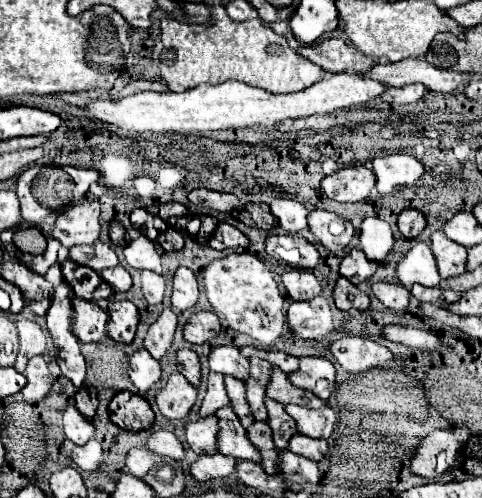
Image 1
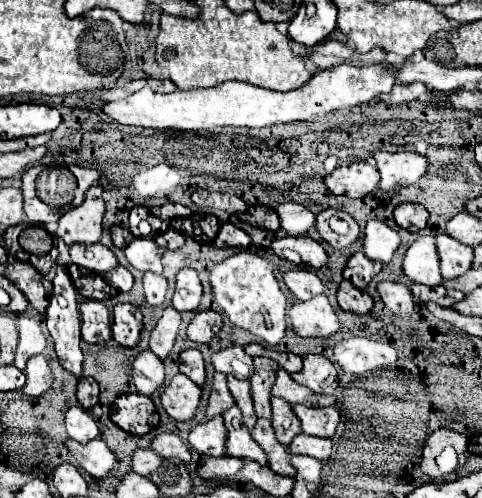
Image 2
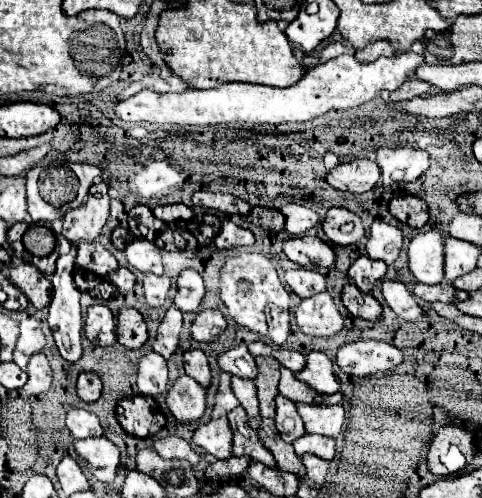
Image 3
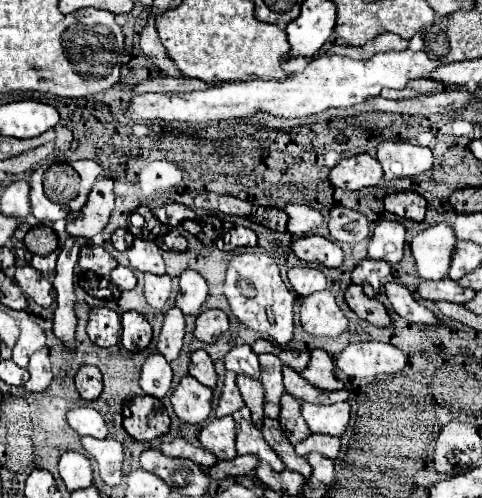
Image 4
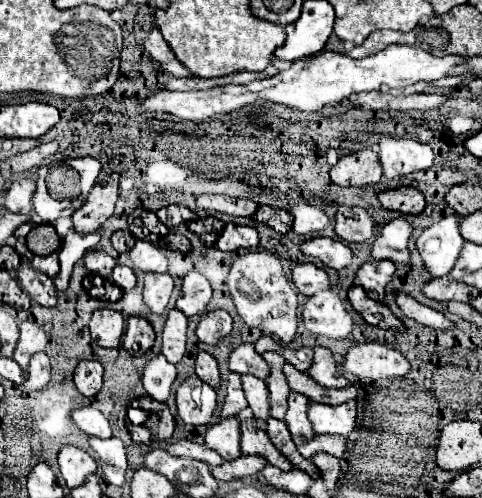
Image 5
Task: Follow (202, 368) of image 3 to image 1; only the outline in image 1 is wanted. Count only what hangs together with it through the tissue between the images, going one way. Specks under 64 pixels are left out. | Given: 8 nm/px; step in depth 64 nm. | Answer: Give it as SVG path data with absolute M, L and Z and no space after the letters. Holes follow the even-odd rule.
M182 348L176 352L176 362L178 362L178 372L192 384L198 386L200 384L200 362L196 352Z

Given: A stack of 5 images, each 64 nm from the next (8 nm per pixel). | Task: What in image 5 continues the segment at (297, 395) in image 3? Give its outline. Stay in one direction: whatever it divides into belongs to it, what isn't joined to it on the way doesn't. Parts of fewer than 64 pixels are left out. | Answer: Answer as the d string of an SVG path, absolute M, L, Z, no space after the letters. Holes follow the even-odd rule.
M284 364L284 376L286 376L292 392L304 394L308 400L320 402L320 404L332 404L334 402L336 392L332 392L328 388L320 388L320 384L316 384L308 374L302 374L296 368L292 368L292 364Z

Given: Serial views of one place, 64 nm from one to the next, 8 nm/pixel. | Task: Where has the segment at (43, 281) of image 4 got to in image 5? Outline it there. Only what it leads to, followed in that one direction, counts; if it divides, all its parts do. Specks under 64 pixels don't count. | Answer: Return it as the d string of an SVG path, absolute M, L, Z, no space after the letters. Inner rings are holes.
M18 268L16 274L18 284L26 290L26 294L36 300L40 306L54 306L56 304L56 288L50 276L44 276L44 272L38 272L34 268Z

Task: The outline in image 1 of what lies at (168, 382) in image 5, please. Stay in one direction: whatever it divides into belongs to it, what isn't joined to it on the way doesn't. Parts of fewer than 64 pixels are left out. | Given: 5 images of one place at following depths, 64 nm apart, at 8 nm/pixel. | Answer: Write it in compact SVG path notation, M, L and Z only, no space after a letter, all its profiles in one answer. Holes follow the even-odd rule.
M138 348L130 356L128 364L130 364L128 366L128 376L130 376L132 384L142 392L150 390L162 376L158 360L154 360L146 348Z

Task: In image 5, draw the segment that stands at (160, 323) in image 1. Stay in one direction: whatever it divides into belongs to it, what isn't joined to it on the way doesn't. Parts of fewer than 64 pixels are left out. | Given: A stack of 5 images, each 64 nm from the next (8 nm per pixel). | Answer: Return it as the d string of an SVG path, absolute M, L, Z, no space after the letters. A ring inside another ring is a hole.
M178 308L168 312L168 318L166 318L166 324L164 324L164 334L162 334L162 354L172 364L178 364L184 356L186 324L188 324L188 318Z

